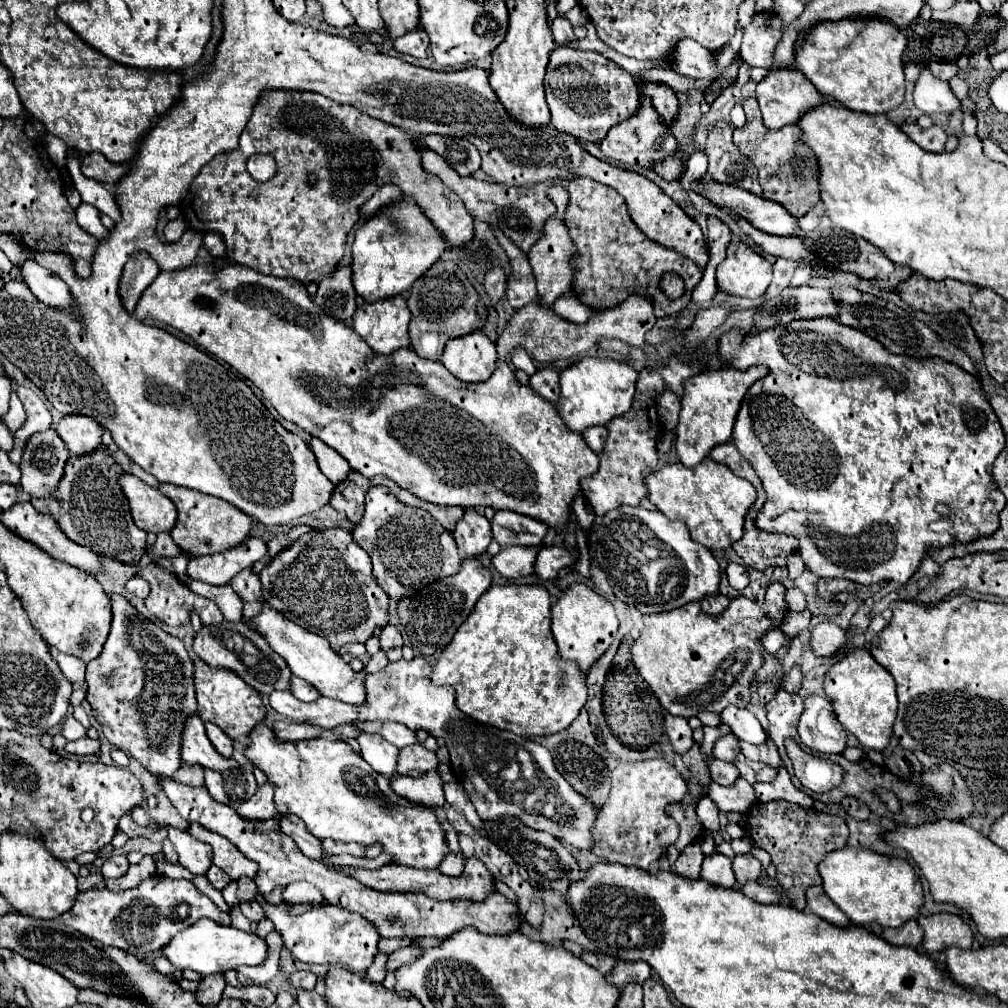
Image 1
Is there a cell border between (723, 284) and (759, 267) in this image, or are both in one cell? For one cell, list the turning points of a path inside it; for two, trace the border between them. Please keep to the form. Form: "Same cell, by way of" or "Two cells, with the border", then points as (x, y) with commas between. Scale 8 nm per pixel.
Same cell, by way of (729, 288)

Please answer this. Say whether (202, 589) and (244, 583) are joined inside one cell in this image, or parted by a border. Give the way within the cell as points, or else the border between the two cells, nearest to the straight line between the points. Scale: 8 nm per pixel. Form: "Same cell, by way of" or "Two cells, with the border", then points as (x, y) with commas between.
Two cells, with the border (230, 584), (232, 586), (232, 589), (240, 596), (240, 599), (242, 599), (242, 601), (244, 602), (244, 621)

